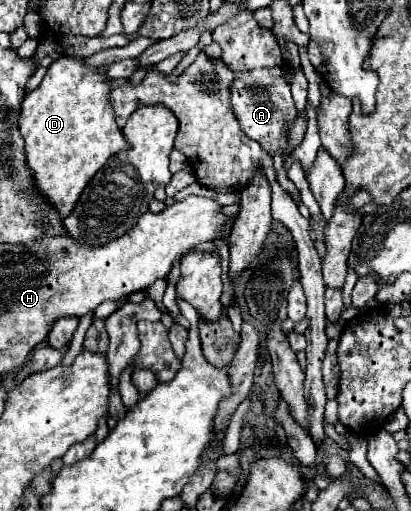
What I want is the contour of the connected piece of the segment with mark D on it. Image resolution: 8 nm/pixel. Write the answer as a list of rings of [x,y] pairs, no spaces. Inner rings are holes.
[[[62,56],[56,62],[52,62],[42,84],[36,90],[32,90],[22,102],[20,134],[26,146],[26,162],[32,170],[32,176],[36,178],[36,188],[52,202],[52,206],[56,206],[60,220],[64,220],[64,216],[68,216],[74,210],[84,186],[88,186],[88,182],[106,164],[106,160],[116,152],[128,148],[122,132],[116,126],[108,94],[110,80],[104,74],[96,74],[94,68],[84,66],[82,58]]]

